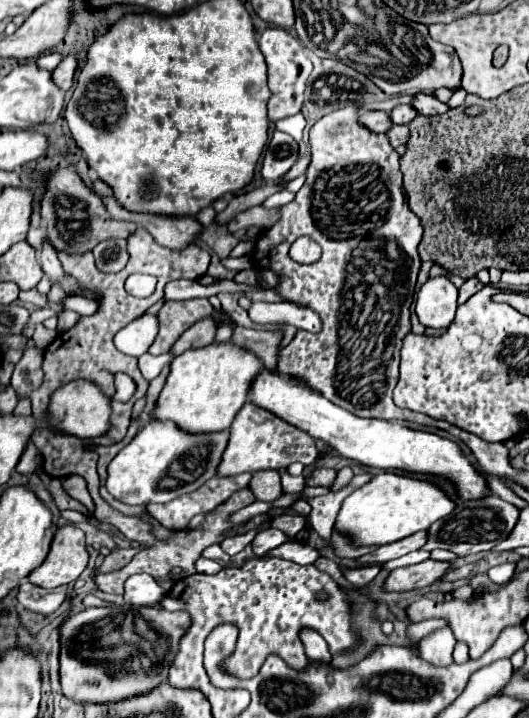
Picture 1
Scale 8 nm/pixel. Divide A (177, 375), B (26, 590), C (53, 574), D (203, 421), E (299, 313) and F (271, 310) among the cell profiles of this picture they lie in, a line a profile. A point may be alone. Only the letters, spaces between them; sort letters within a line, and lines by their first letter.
A D
B
C
E F

